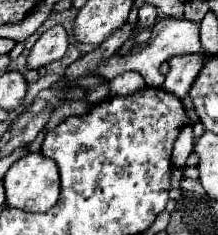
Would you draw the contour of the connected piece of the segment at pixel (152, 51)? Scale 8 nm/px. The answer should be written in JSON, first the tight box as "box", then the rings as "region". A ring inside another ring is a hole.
{"box":[97,17,201,87],"region":[[[165,17],[161,21],[157,21],[151,29],[151,39],[143,45],[133,47],[125,57],[111,57],[107,63],[103,63],[97,69],[97,75],[105,77],[105,79],[113,79],[125,71],[137,71],[143,75],[145,83],[151,87],[163,87],[165,77],[159,73],[159,65],[163,61],[167,61],[173,55],[179,53],[201,53],[201,41],[199,41],[199,23],[189,21],[189,19],[175,19],[175,17]]]}

